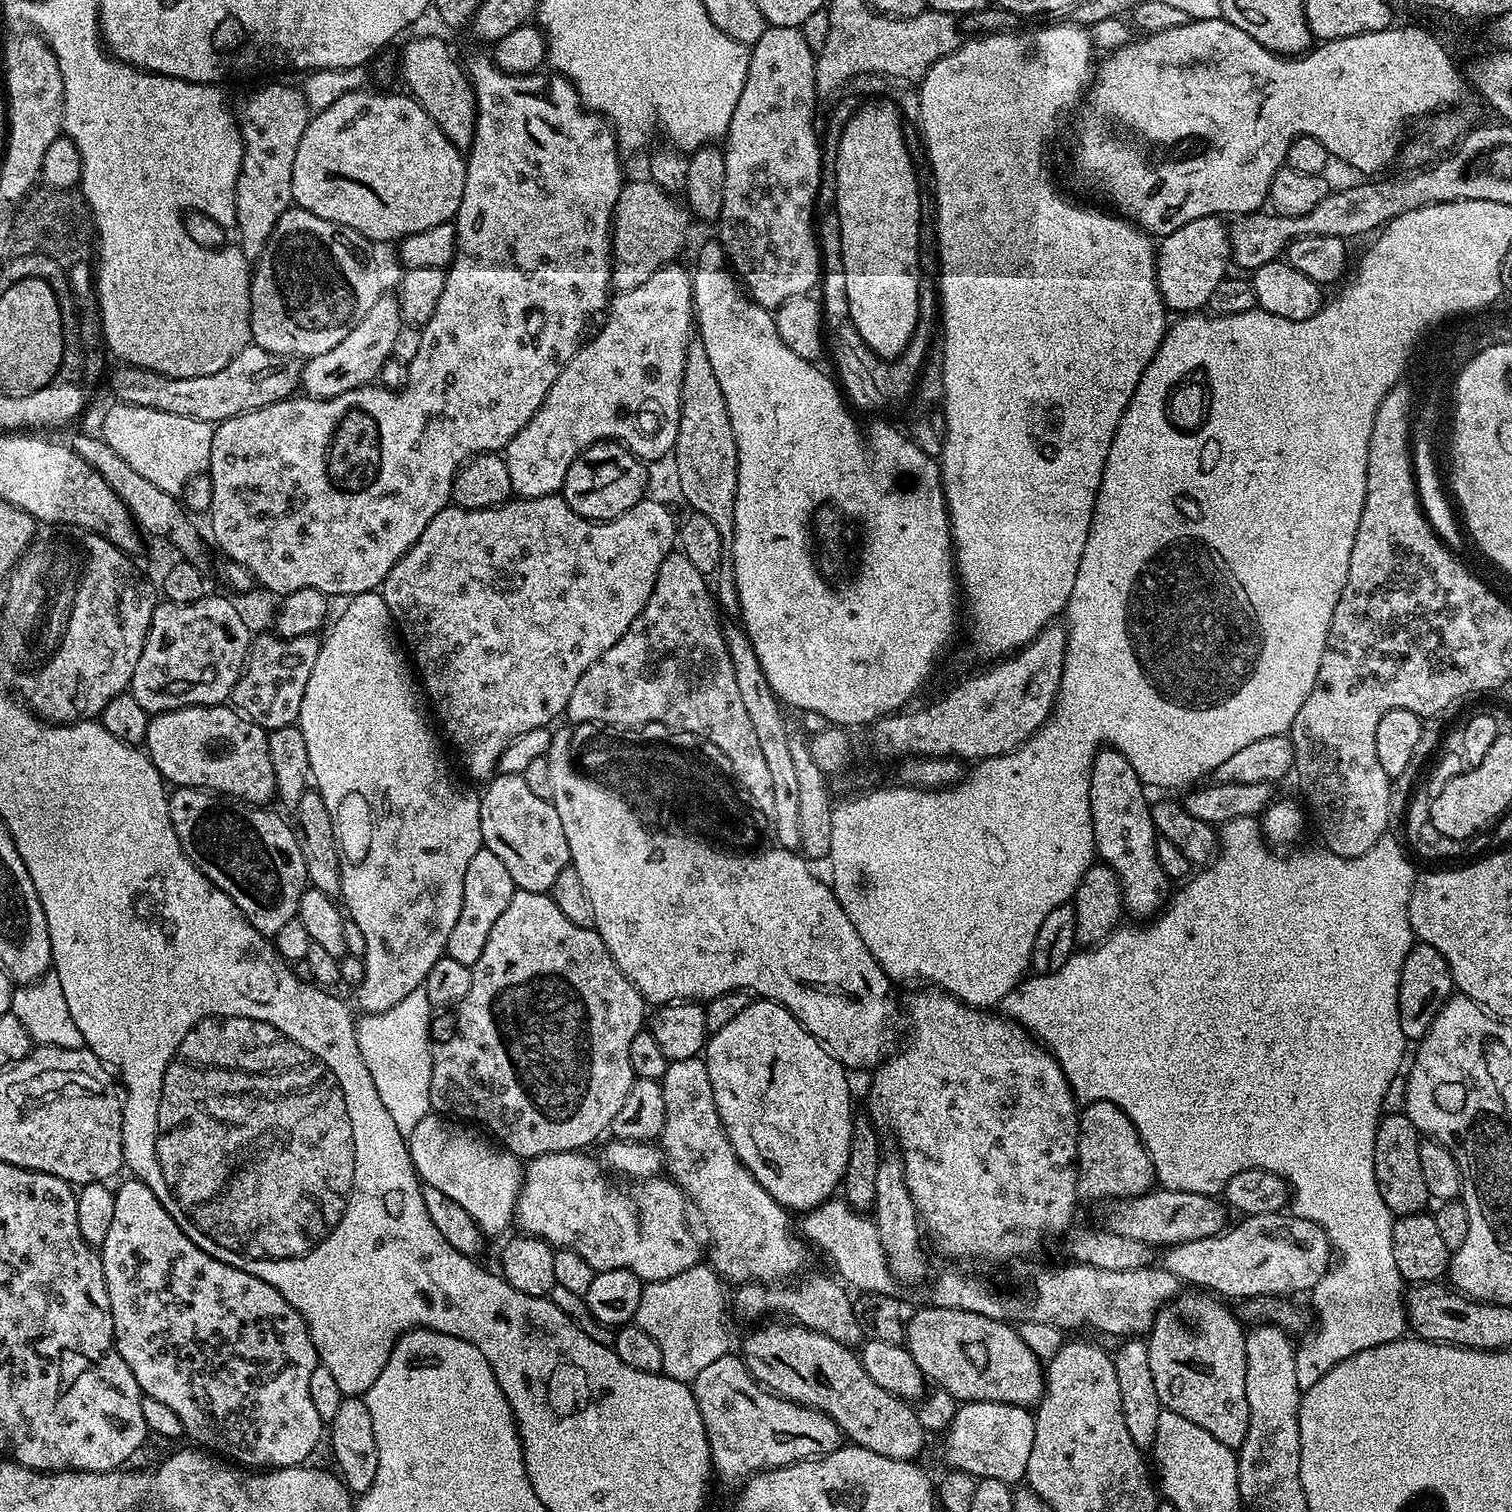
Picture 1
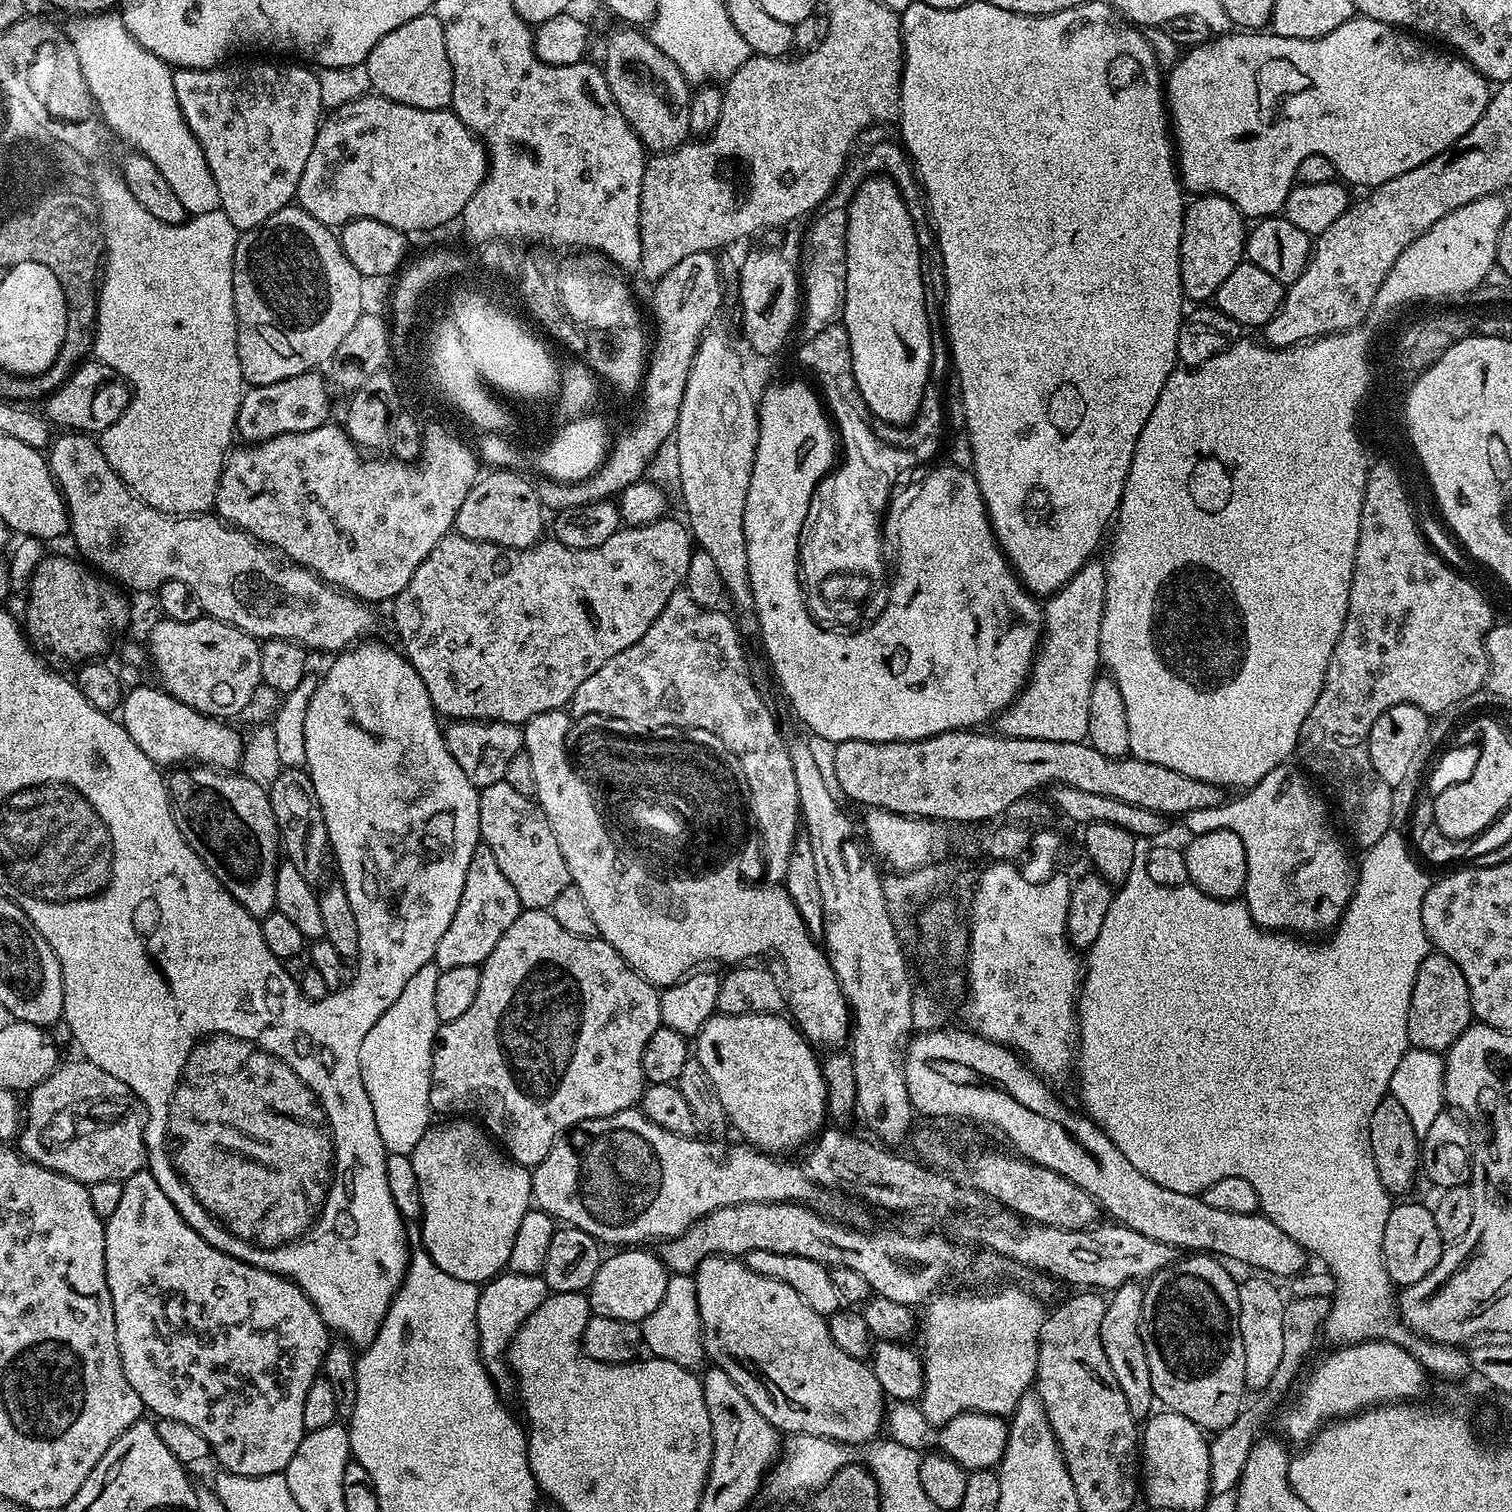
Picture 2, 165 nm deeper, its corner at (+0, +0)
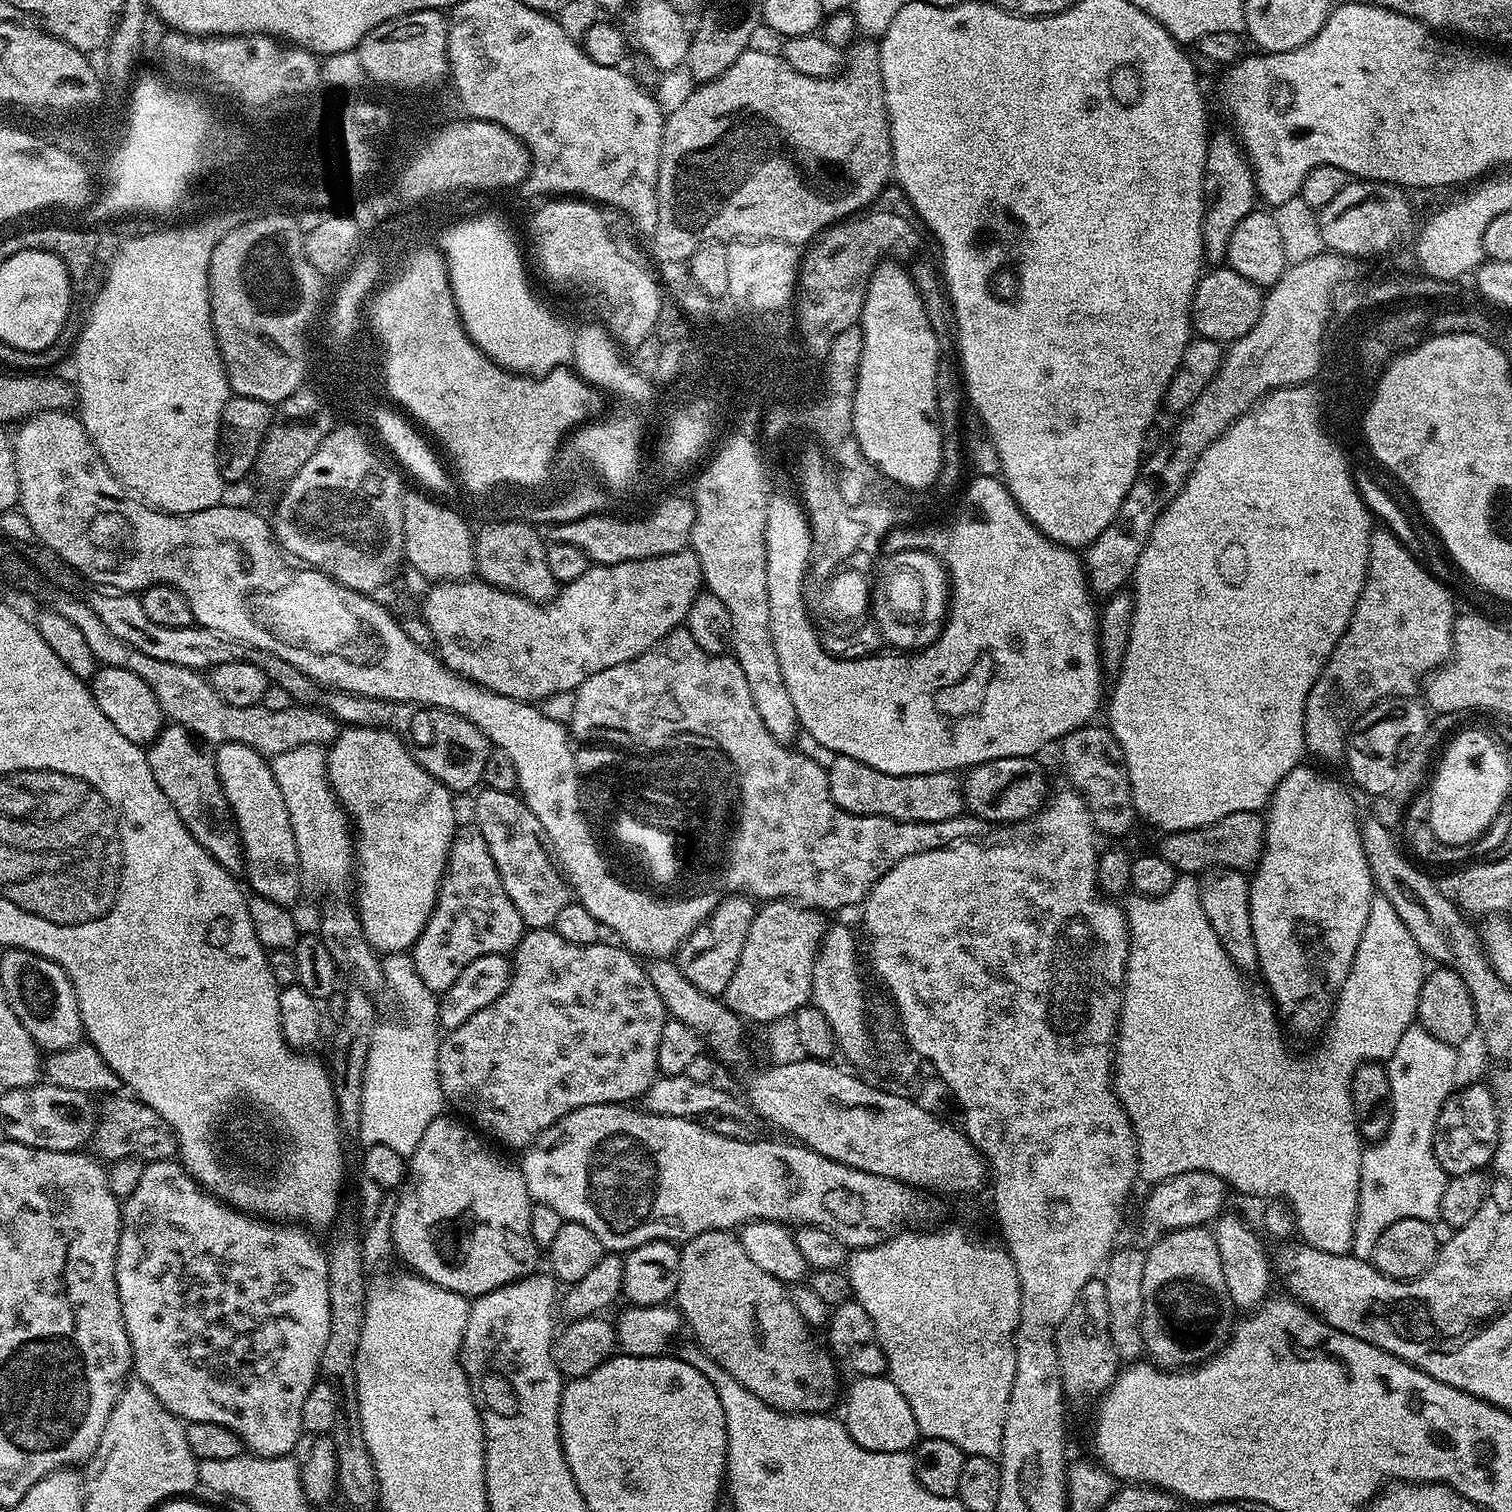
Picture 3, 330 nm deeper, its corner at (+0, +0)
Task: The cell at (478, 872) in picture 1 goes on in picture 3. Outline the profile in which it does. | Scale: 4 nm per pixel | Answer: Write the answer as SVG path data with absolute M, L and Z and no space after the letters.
M475 826L457 827L456 836L448 851L448 864L444 867L444 877L440 879L440 889L436 895L436 905L429 914L426 926L416 943L410 949L414 970L418 970L418 978L426 984L430 991L437 994L445 992L458 979L458 974L466 970L474 958L482 958L482 954L511 953L525 934L524 923L514 910L514 902L510 902L510 894L506 894L506 886L502 886L502 878L498 878L498 870L494 866L494 858L490 858L490 846L486 846L486 838Z

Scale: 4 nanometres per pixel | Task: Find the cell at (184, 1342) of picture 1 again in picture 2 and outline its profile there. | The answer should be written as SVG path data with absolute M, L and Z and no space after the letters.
M145 1170L136 1172L122 1183L122 1198L114 1214L104 1226L106 1238L106 1282L110 1286L110 1298L114 1306L114 1322L116 1323L116 1341L118 1354L122 1358L122 1370L126 1374L126 1382L134 1386L138 1398L142 1398L145 1409L153 1417L165 1420L175 1418L178 1422L186 1422L186 1426L194 1426L202 1438L206 1438L211 1455L221 1465L223 1471L233 1472L239 1476L269 1476L283 1473L284 1467L294 1458L294 1450L298 1450L298 1442L304 1437L302 1422L302 1406L306 1402L306 1390L310 1390L310 1382L321 1375L324 1355L330 1343L330 1330L322 1322L318 1310L306 1298L299 1286L284 1276L267 1272L253 1264L242 1262L206 1242L202 1234L198 1234L178 1214L174 1202L162 1194L158 1182L152 1173Z

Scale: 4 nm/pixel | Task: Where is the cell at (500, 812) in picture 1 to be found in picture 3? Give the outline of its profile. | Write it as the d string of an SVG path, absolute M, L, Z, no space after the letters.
M481 787L475 796L476 801L472 804L474 826L482 838L486 838L486 846L490 846L490 858L494 858L498 878L502 878L502 886L506 886L506 894L510 894L510 902L514 902L514 910L518 910L525 929L552 928L554 918L558 918L559 912L568 905L566 898L574 898L566 894L574 892L570 886L558 882L540 850L538 836L546 834L546 826L534 818L516 792Z

